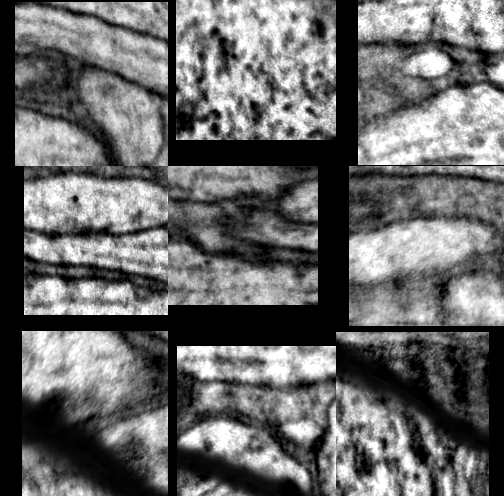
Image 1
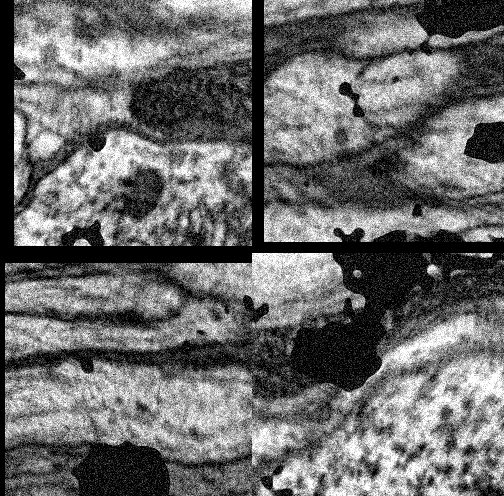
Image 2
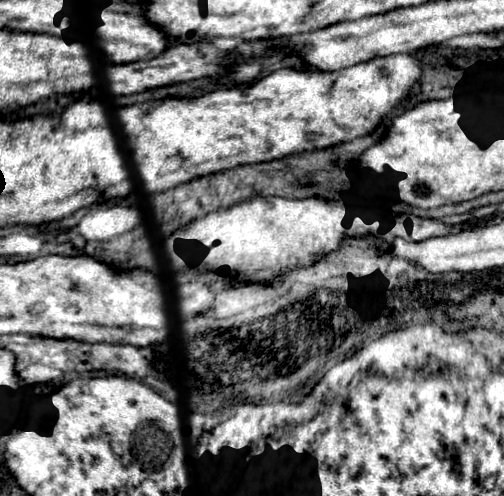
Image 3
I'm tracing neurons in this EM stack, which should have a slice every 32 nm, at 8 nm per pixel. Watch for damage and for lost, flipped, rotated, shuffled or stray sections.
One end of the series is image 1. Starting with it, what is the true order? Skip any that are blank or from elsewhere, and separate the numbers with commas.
1, 3, 2

